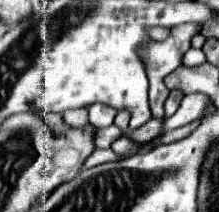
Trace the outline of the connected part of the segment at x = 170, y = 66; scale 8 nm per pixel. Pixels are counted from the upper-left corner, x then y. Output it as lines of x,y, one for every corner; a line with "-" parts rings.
183,23
177,27
171,27
171,35
163,41
147,41
141,45
139,49
139,59
145,65
147,73
150,73
150,107
153,118
165,119
164,102
168,97
170,90
165,86
164,78
181,65
183,55
187,53
187,49
191,47
191,39
193,35
197,35
201,31
201,23

